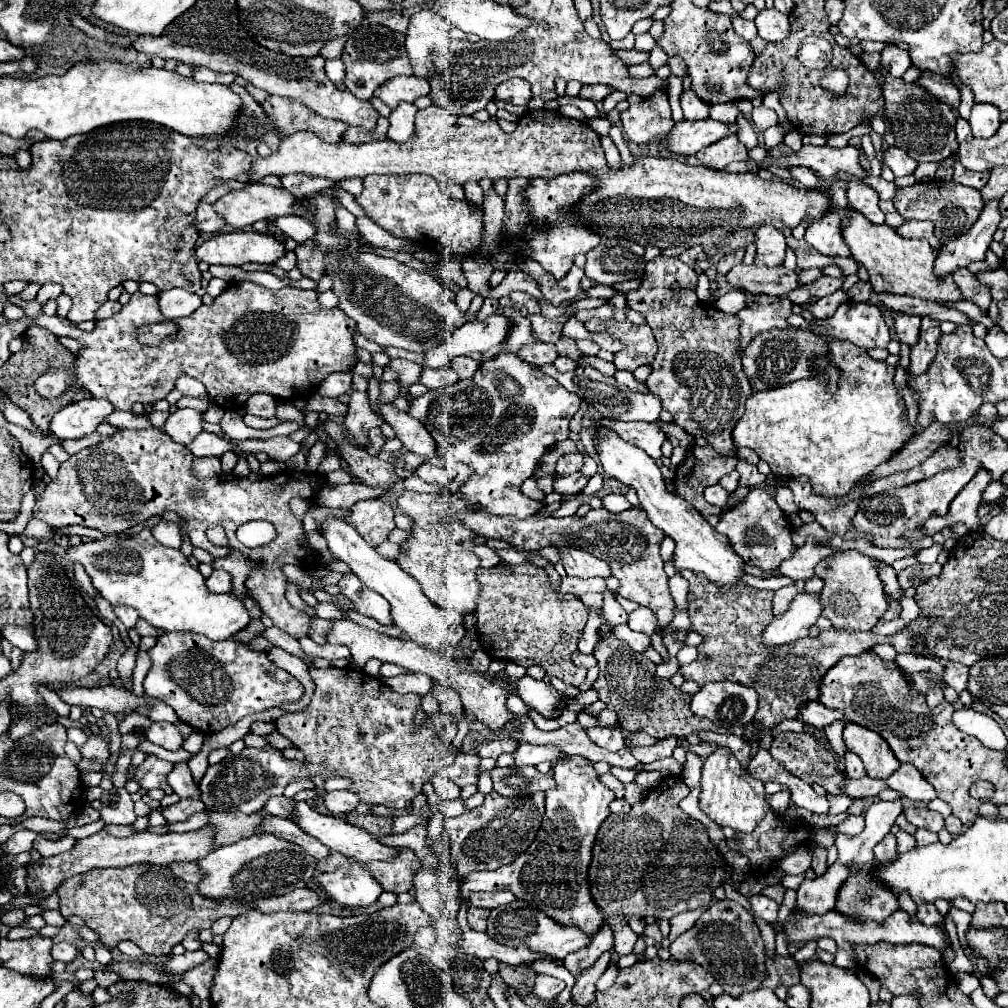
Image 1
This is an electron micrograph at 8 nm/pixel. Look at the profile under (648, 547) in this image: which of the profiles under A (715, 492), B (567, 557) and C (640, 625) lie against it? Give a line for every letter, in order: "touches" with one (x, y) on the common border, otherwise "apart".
A: apart
B: touches (589, 553)
C: touches (653, 614)

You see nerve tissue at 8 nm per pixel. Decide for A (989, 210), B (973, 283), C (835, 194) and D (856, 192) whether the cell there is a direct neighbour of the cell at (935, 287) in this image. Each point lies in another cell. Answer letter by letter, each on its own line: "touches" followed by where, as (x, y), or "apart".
A: touches (934, 267)
B: touches (956, 286)
C: touches (843, 236)
D: touches (866, 217)

